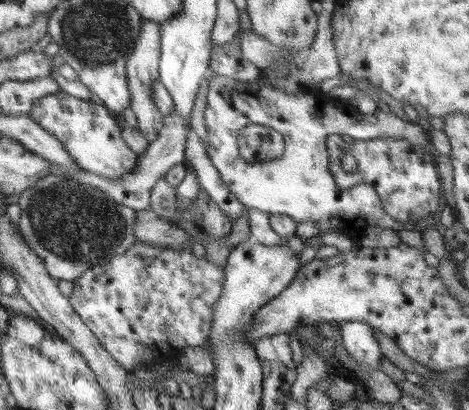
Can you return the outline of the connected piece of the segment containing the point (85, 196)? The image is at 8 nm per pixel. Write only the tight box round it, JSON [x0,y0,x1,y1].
[19,174,137,281]

